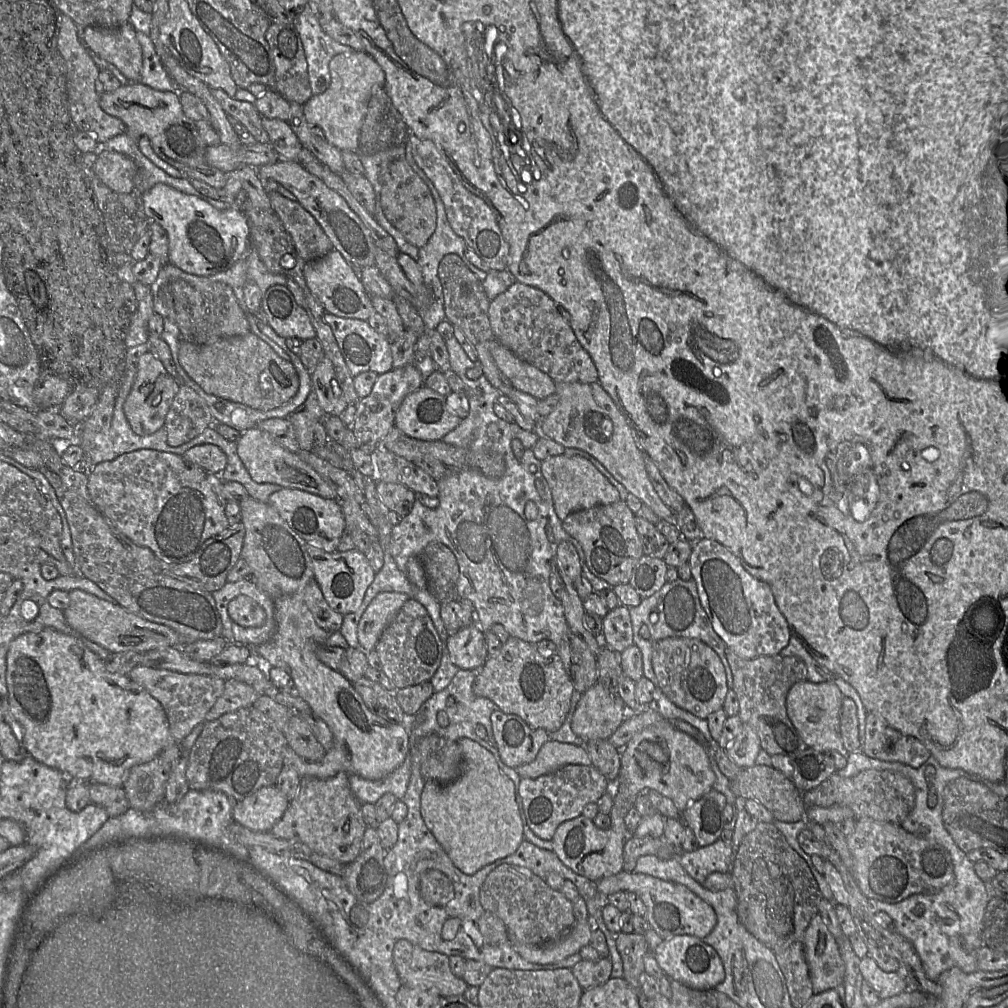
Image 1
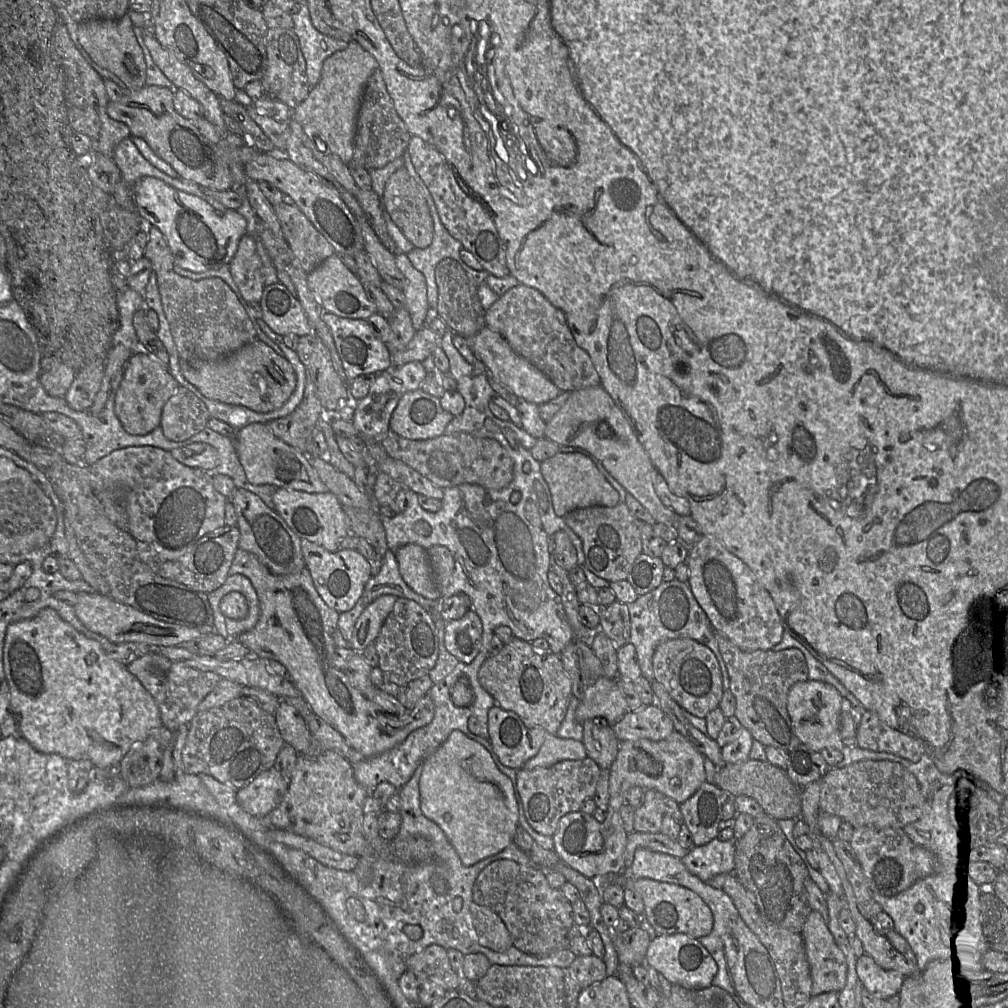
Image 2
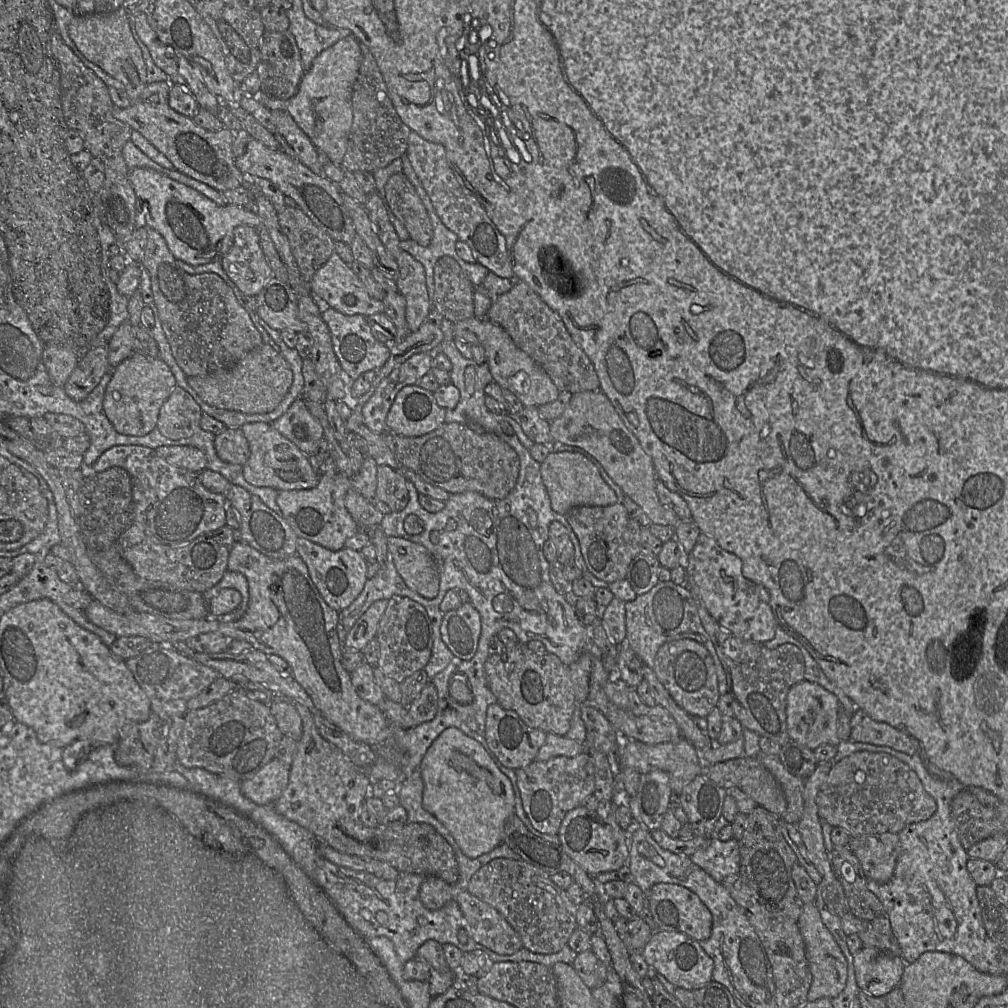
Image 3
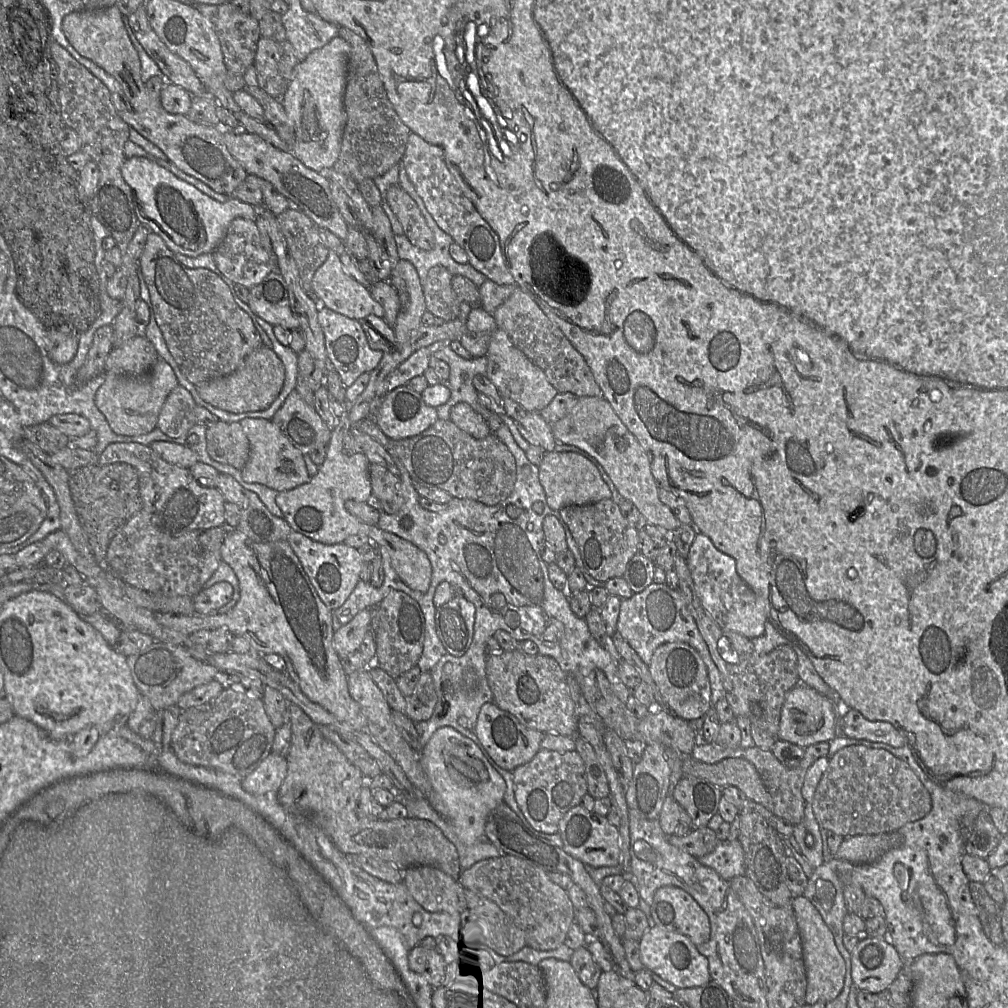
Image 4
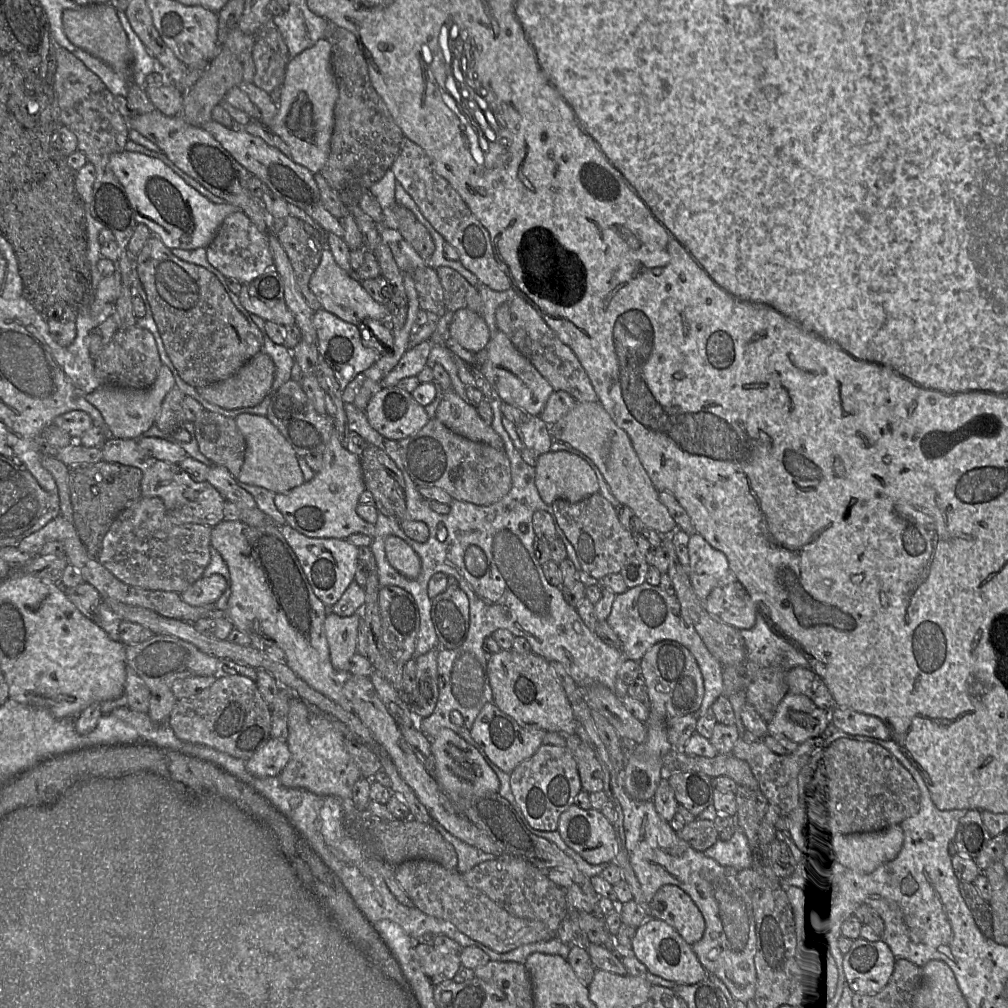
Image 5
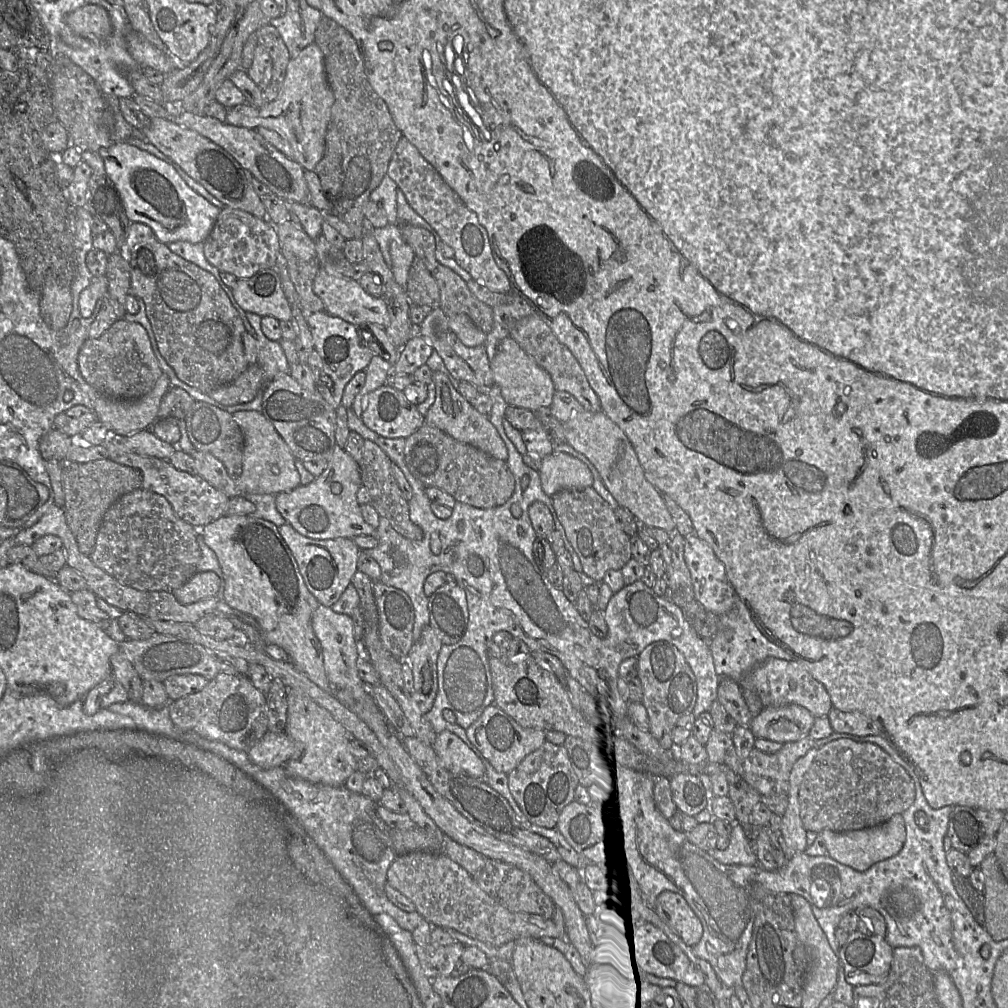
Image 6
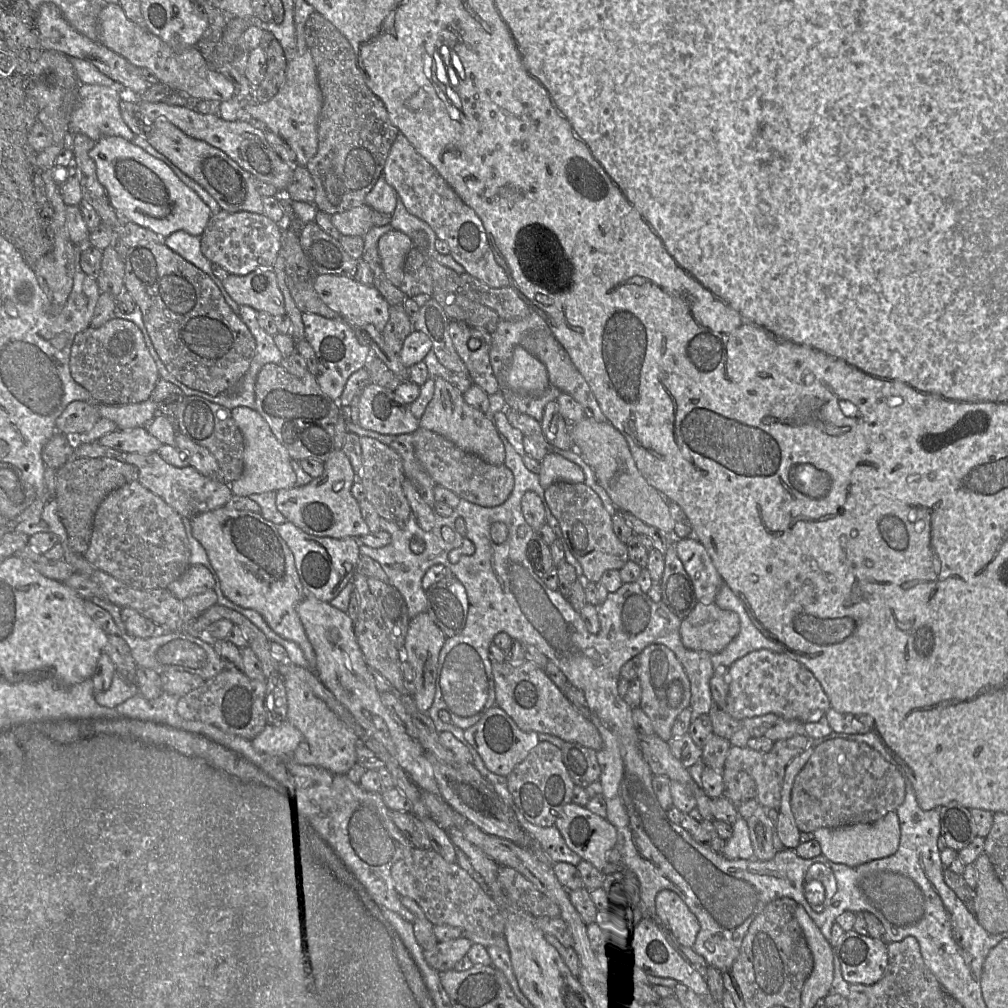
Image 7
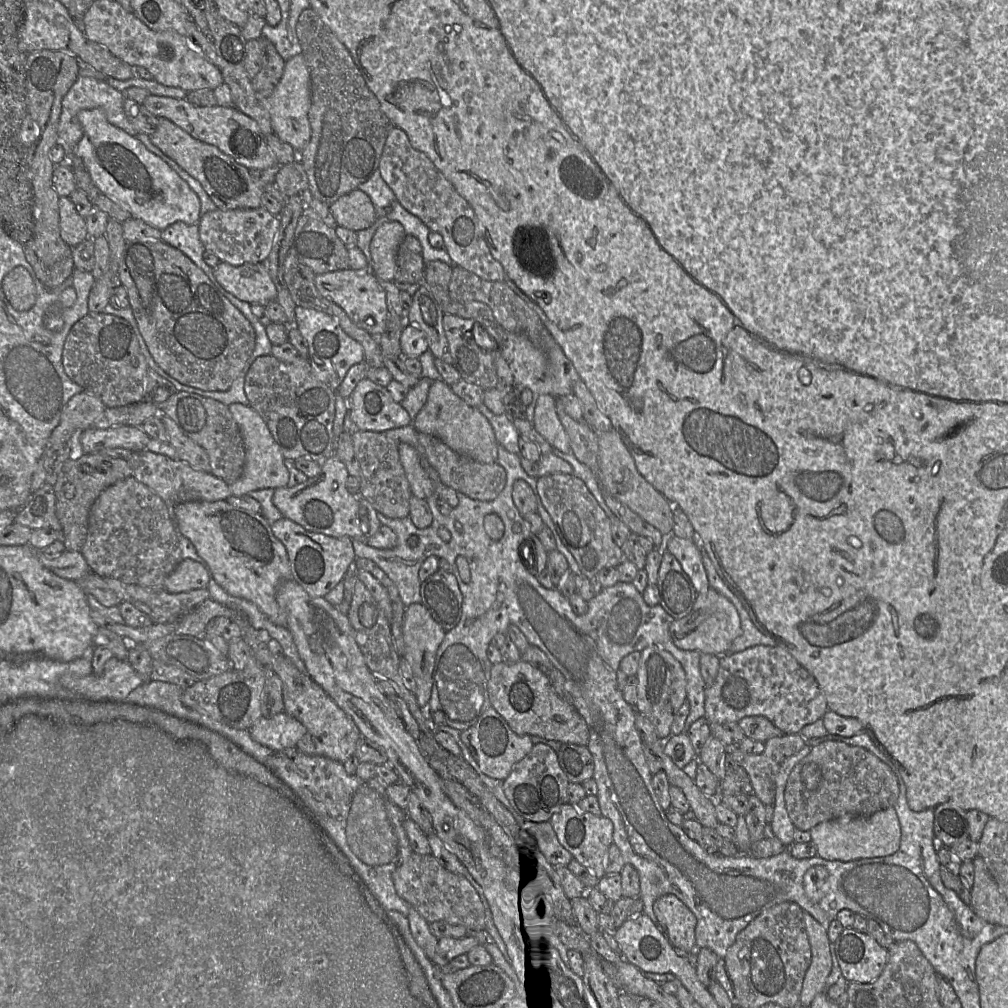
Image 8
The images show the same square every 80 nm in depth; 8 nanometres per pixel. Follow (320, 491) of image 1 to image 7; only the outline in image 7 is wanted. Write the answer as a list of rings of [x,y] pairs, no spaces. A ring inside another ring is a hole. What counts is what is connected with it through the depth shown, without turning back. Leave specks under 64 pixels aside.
[[[235,407],[231,410],[231,415],[244,438],[244,469],[240,478],[229,484],[232,494],[249,496],[296,487],[292,459],[286,448],[272,433],[265,419],[255,409],[248,407]]]

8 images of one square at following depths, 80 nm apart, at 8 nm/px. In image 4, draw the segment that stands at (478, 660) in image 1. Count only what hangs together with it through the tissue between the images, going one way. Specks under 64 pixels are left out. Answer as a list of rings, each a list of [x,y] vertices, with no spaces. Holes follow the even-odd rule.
[[[454,596],[436,607],[437,635],[447,653],[460,657],[469,649],[474,630],[475,606],[464,596]]]

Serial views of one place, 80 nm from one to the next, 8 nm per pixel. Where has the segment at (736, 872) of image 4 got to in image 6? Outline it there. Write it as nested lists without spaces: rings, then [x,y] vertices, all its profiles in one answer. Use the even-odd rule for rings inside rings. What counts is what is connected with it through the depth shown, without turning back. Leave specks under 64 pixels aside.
[[[737,822],[733,823],[727,848],[723,850],[715,848],[707,852],[722,864],[751,866],[758,863],[751,840]]]

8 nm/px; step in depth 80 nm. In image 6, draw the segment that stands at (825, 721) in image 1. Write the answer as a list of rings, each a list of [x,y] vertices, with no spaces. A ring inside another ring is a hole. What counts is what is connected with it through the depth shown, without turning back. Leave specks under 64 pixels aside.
[[[788,704],[765,707],[755,715],[749,728],[756,738],[787,743],[809,736],[815,717],[806,708]]]

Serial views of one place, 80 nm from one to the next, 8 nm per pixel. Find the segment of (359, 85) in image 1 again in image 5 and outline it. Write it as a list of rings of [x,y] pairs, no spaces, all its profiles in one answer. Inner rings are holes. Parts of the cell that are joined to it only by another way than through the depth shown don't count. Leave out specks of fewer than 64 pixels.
[[[321,38],[312,47],[289,59],[275,117],[266,125],[289,147],[291,159],[313,174],[320,173],[330,153],[334,107],[339,89],[331,65],[331,44]]]

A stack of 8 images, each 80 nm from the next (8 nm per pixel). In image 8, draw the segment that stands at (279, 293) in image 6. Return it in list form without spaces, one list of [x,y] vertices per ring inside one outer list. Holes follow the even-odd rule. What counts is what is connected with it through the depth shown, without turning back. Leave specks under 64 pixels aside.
[[[220,262],[213,274],[221,286],[239,300],[264,307],[276,301],[277,290],[265,264],[233,266]]]

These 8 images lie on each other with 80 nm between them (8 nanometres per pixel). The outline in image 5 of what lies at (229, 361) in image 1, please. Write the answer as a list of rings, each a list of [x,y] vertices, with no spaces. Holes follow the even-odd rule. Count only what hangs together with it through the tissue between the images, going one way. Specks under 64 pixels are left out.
[[[260,351],[231,377],[195,389],[208,402],[234,410],[258,405],[270,393],[274,377],[272,358]]]

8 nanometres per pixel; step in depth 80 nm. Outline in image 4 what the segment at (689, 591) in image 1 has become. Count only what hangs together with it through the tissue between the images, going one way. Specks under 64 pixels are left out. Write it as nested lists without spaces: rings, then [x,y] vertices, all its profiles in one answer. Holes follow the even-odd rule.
[[[651,583],[642,592],[622,599],[617,622],[617,633],[629,644],[648,666],[655,649],[667,642],[685,642],[694,648],[706,665],[711,686],[712,707],[724,697],[720,671],[715,665],[708,646],[701,636],[697,624],[687,609],[686,602],[678,589],[671,589],[665,583]]]

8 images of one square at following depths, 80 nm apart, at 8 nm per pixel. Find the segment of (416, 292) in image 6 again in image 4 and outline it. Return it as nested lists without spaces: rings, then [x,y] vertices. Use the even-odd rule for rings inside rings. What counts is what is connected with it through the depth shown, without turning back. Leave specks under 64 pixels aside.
[[[437,265],[428,271],[423,285],[427,311],[447,322],[457,319],[460,314],[461,302],[453,292],[452,277],[447,268]]]

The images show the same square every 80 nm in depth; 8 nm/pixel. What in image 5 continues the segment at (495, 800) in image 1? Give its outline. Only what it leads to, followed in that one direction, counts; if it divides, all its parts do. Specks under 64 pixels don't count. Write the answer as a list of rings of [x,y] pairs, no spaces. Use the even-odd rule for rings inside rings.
[[[440,729],[431,739],[431,751],[435,759],[434,777],[454,807],[459,799],[499,791],[499,778],[481,753],[451,729]]]

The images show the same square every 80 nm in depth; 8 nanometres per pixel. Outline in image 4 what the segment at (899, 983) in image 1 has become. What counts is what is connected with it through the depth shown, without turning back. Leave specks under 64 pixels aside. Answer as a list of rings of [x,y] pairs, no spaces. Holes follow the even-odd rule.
[[[863,935],[850,955],[854,985],[869,993],[887,989],[905,963],[887,938]]]

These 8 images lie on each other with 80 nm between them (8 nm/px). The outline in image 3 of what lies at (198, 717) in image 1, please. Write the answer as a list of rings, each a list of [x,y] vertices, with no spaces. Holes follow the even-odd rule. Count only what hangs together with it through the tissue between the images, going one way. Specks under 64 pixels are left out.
[[[159,643],[152,645],[141,654],[125,661],[128,670],[144,691],[151,703],[151,710],[166,721],[173,716],[184,716],[187,702],[220,677],[219,673],[173,648],[163,648]]]

